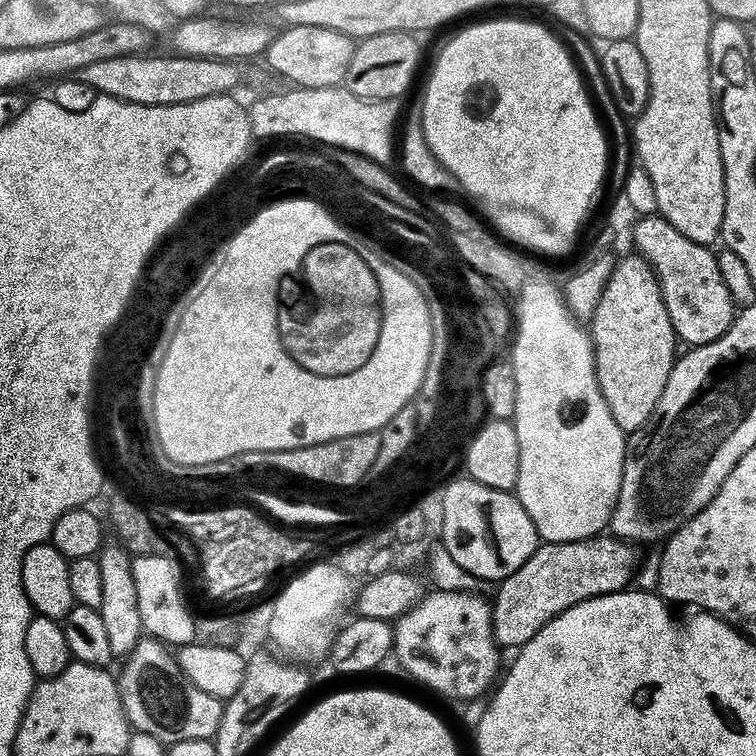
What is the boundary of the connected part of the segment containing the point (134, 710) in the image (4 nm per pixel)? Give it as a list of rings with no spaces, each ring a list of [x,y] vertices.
[[[141,638],[123,657],[124,669],[118,672],[118,683],[120,701],[128,716],[129,725],[135,731],[154,734],[154,738],[158,738],[165,746],[176,744],[180,740],[212,740],[220,725],[224,704],[218,698],[206,694],[206,690],[198,690],[198,686],[188,680],[181,661],[172,657],[172,652],[173,649],[163,640]]]

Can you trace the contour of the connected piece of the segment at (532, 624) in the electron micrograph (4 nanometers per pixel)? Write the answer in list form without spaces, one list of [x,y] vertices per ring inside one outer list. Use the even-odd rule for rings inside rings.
[[[597,534],[586,540],[565,544],[541,543],[534,554],[518,570],[499,581],[496,600],[492,604],[492,632],[497,645],[519,649],[538,630],[550,623],[570,606],[591,596],[623,592],[629,587],[632,571],[637,571],[636,552],[628,544],[612,536]]]

